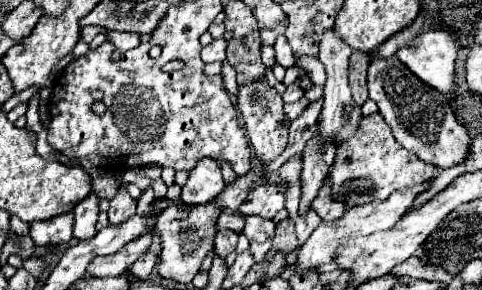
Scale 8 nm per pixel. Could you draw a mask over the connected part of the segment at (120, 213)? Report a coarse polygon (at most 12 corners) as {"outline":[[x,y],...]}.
{"outline":[[124,183],[110,199],[108,219],[120,223],[136,213],[136,201]]}

